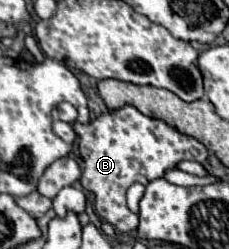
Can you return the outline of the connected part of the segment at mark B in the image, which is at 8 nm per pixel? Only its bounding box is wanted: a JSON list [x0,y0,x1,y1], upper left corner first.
[74,106,208,232]

